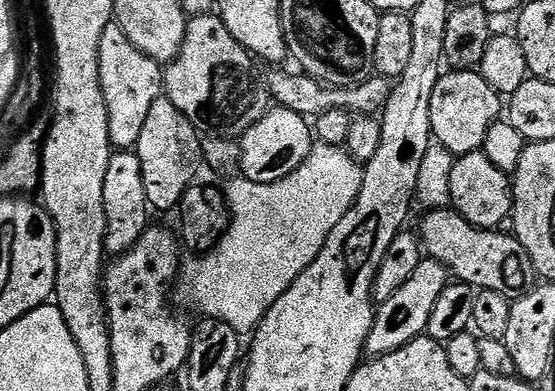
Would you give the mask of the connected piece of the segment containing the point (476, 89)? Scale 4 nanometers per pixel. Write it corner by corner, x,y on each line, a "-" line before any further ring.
448,70
440,75
429,101
429,121
434,142
456,157
480,150
489,129
500,118
499,102
499,92
491,88
489,81
485,81
478,70

